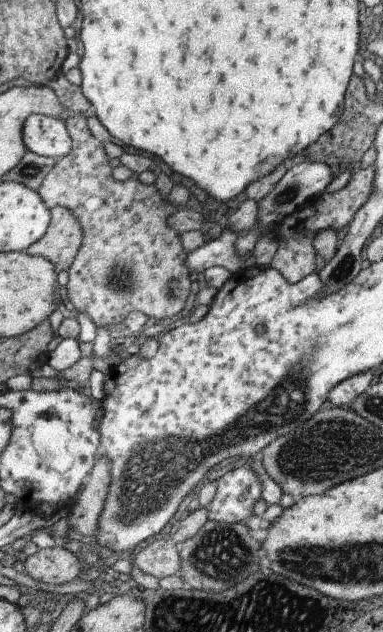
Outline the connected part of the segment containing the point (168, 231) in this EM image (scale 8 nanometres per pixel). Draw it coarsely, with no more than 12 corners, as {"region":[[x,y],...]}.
{"region":[[81,114],[38,192],[85,228],[68,298],[99,327],[180,314],[181,208],[115,180]]}

